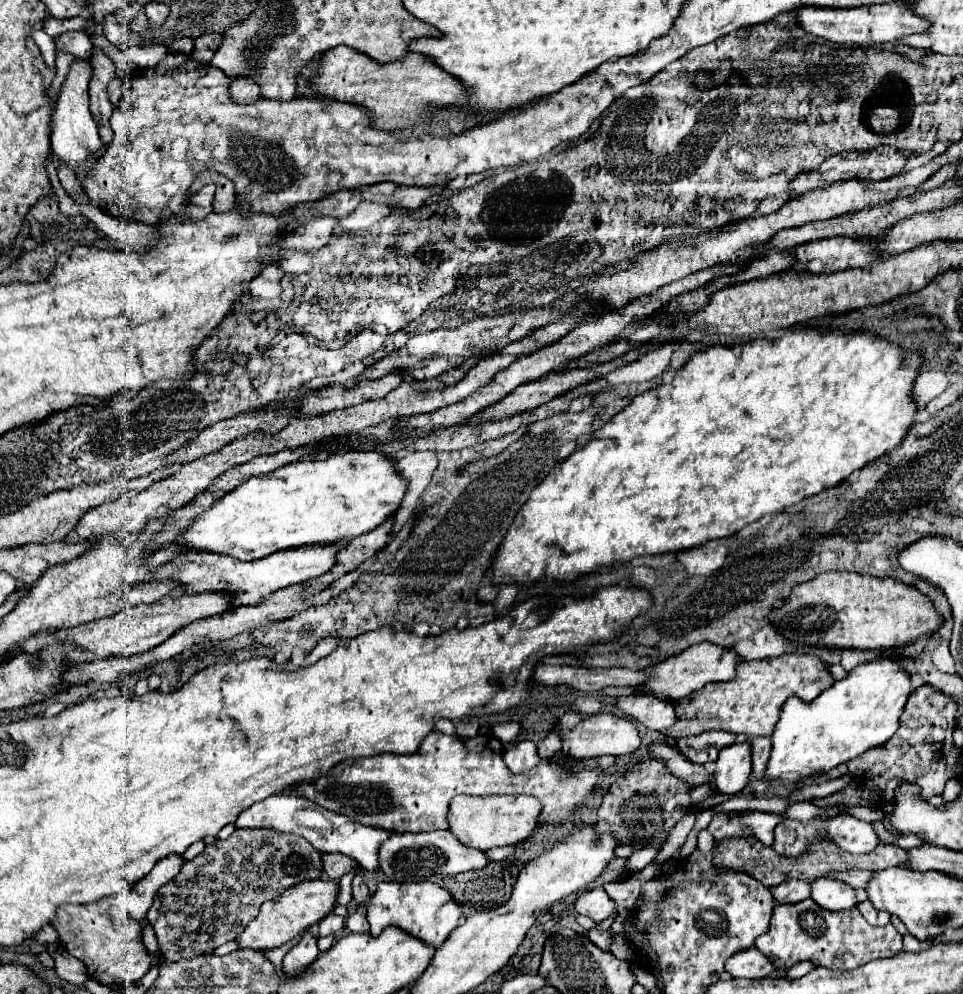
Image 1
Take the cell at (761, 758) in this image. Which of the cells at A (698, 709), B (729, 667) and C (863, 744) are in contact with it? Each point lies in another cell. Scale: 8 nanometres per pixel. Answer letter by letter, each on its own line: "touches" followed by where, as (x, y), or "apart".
A: touches (759, 736)
B: apart
C: touches (768, 759)

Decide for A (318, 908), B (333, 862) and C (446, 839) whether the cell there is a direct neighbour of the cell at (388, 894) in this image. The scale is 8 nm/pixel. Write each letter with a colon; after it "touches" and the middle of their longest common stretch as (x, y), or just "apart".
A: apart
B: apart
C: touches (409, 881)

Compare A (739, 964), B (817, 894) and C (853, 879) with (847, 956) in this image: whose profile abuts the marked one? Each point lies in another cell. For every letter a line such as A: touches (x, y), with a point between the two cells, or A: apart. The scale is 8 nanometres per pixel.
A: touches (765, 956)
B: touches (829, 909)
C: apart

